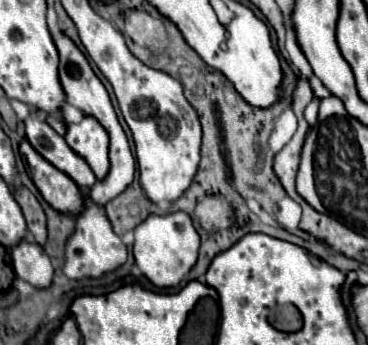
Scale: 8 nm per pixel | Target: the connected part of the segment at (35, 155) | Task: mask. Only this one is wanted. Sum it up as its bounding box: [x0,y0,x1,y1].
[19,138,81,214]

